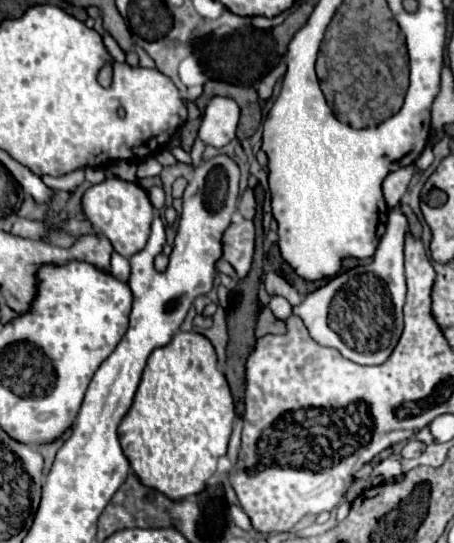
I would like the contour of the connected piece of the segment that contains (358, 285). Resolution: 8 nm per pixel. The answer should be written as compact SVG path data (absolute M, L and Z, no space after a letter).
M391 210L385 225L385 234L379 240L371 264L337 274L323 288L311 292L301 304L293 306L293 314L305 322L315 342L337 348L345 358L367 366L385 362L403 332L403 304L407 292L403 276L403 242L407 218L401 210Z

